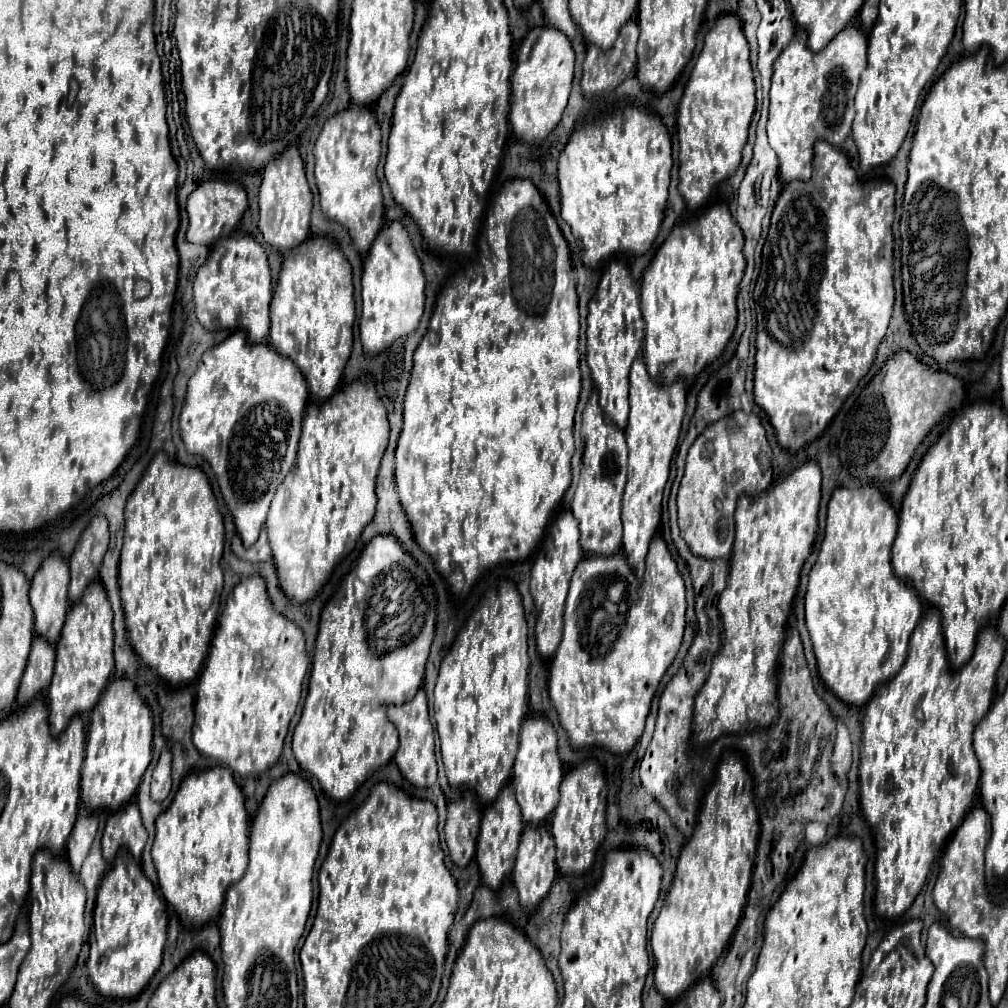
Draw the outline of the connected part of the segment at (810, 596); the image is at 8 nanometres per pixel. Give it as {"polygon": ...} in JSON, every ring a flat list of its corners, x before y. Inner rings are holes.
{"polygon":[[874,485,834,489,828,503,826,537,808,575,806,627,812,637,820,677,844,703,854,707,864,707,874,689,880,683,890,681,900,671,906,659,910,635,922,615,922,601,916,597,916,589,896,577,890,563,896,529,898,515,890,501]]}

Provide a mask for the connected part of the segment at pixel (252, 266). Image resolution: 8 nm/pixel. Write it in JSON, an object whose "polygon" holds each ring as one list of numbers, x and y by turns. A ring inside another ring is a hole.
{"polygon":[[234,233,218,241,206,263,194,277,194,309,200,325,208,331,242,329,250,343,260,343,268,335,270,327,270,299,272,299,272,275,264,247,248,233]]}

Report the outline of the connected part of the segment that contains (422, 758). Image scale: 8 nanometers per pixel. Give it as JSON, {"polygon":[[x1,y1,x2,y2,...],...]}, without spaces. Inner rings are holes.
{"polygon":[[418,689,414,699,402,703,402,705,390,705,386,707,388,719,396,725,400,733,400,747,394,755,394,761,398,763,402,775,414,785,414,787,432,787,438,781,436,775,436,755,434,755,434,731,428,717,428,701,426,691]]}

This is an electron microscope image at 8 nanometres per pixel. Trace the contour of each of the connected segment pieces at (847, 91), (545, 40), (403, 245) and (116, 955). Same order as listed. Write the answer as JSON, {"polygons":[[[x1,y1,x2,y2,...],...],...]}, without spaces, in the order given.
{"polygons":[[[850,23,822,51,808,53,806,31,798,29,790,45,774,63,770,109,768,109,768,139,780,161,780,177,784,183,794,179,810,179,812,147,816,139,826,139,840,147,850,135,854,121,854,95,860,75,866,69,866,33]],[[534,27,528,31,516,53,516,69,512,75,510,125,518,139,540,143,560,121,568,103,574,79,574,51,564,33,554,27]],[[394,221,382,227,364,257,362,271,362,317,360,337,364,351,378,355,394,339,412,333,424,311,424,271,420,259,414,253,412,239,402,223]],[[122,849,114,859,112,869,100,883,94,907,96,941,90,943,86,967,96,989,114,999,138,997,162,963,166,927,166,903,144,877,140,863,130,855,130,851]]]}

